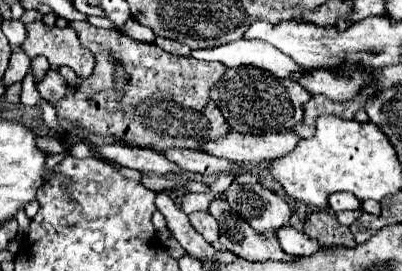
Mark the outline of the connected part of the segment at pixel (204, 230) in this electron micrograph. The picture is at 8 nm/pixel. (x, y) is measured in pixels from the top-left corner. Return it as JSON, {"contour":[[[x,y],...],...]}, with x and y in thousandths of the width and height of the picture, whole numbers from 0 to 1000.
{"contour":[[[480,782],[470,790],[470,819],[480,841],[490,841],[490,856],[520,893],[540,893],[545,886],[545,834],[540,812],[520,790],[520,782]]]}

